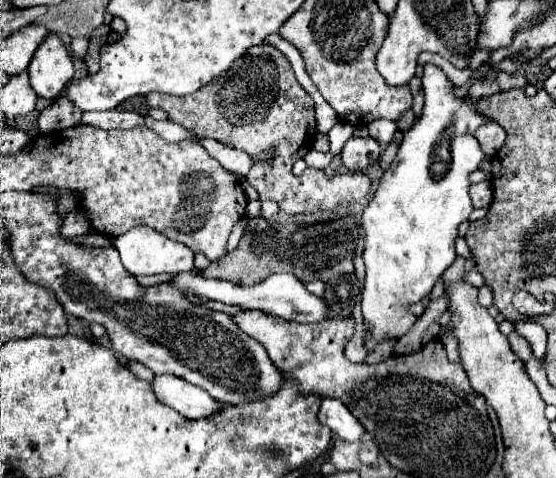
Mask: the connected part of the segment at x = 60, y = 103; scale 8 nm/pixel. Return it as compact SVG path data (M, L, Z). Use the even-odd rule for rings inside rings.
M60 94L58 98L52 100L52 104L48 108L44 108L40 112L38 126L44 134L61 132L69 127L80 125L80 116L82 116L82 112L76 110L76 106L72 106L72 102L68 102L68 98L64 94Z

